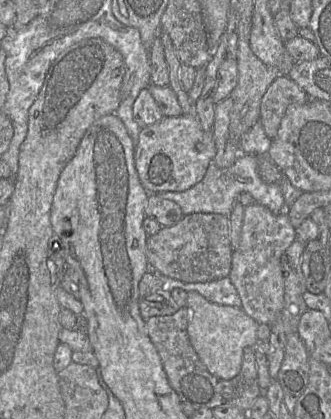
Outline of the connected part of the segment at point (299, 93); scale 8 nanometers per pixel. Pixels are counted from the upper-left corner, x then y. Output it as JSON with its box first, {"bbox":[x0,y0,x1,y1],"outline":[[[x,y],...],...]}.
{"bbox":[260,75,311,140],"outline":[[[279,75],[265,92],[260,106],[260,122],[266,135],[273,140],[291,104],[303,104],[311,99],[291,78]]]}

